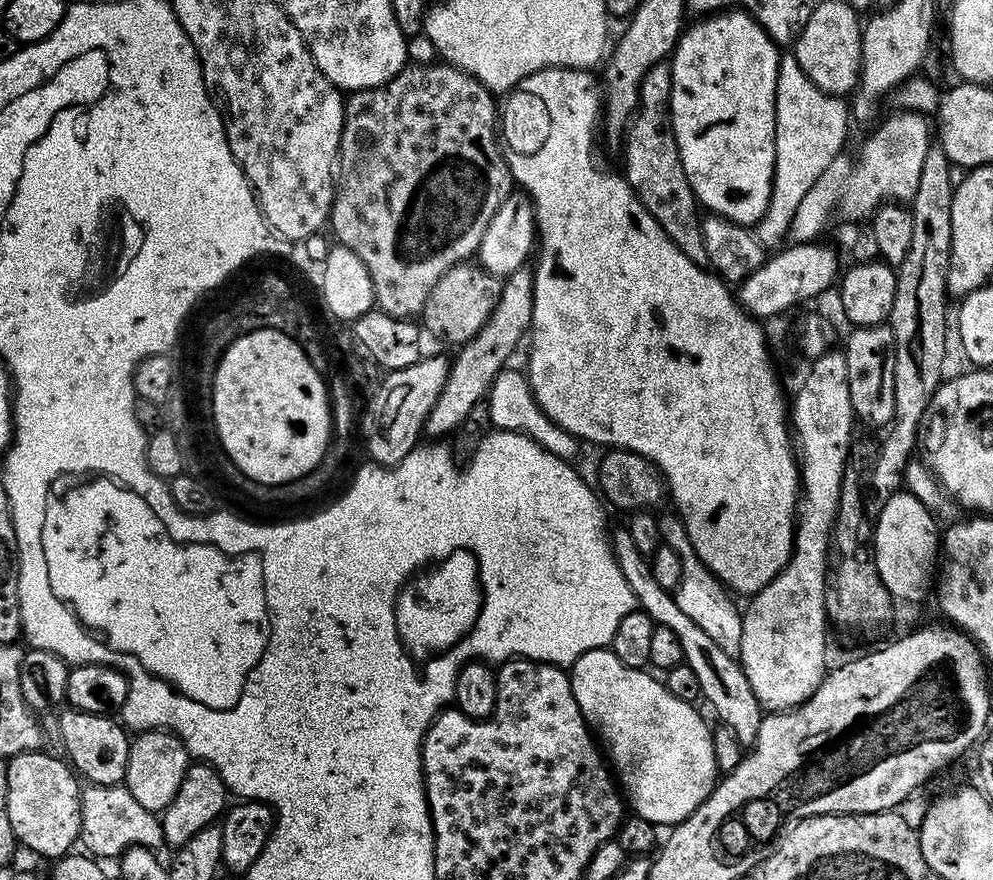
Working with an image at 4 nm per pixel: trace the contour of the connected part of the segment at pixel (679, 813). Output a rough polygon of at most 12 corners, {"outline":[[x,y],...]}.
{"outline":[[608,648],[570,666],[631,811],[675,826],[718,783],[713,729]]}

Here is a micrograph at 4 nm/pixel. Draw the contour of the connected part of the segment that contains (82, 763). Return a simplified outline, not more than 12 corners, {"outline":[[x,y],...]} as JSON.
{"outline":[[102,712],[60,716],[63,755],[89,785],[123,785],[132,745]]}

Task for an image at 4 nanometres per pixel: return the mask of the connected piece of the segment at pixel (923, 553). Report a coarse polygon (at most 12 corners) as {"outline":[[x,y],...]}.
{"outline":[[917,496],[880,506],[872,559],[894,599],[922,599],[940,526]]}

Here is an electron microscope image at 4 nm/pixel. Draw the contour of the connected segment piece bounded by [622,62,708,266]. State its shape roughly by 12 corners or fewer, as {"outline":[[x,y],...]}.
{"outline":[[671,63],[650,66],[622,175],[690,262],[702,216],[672,129]]}

